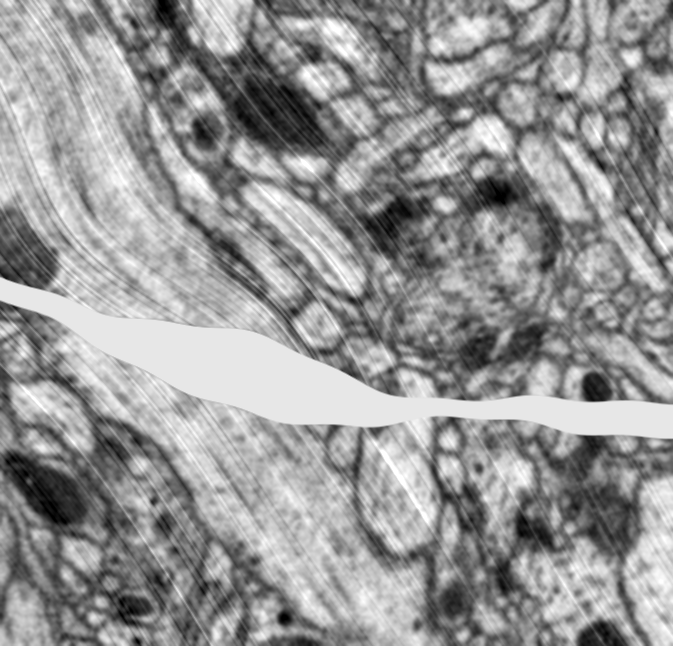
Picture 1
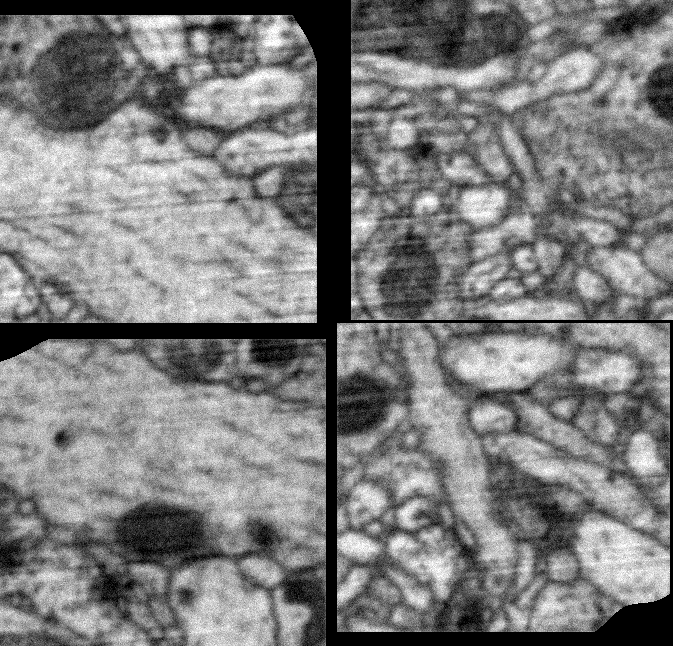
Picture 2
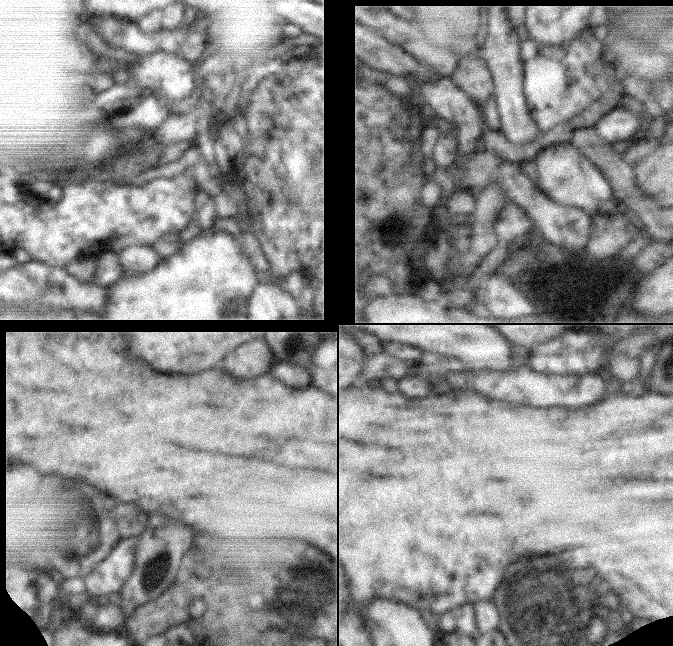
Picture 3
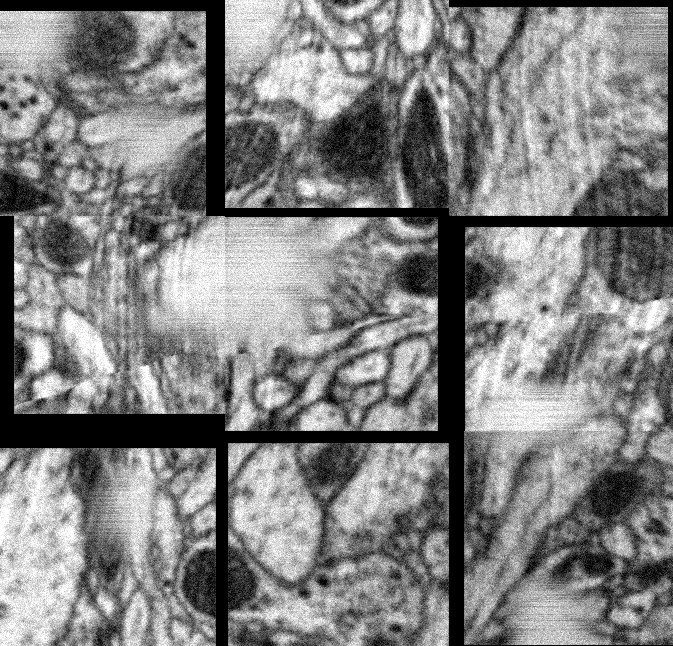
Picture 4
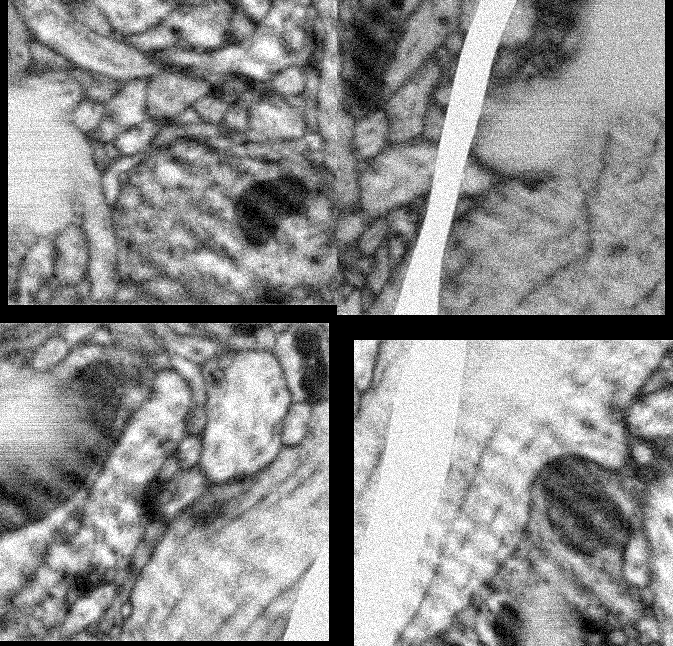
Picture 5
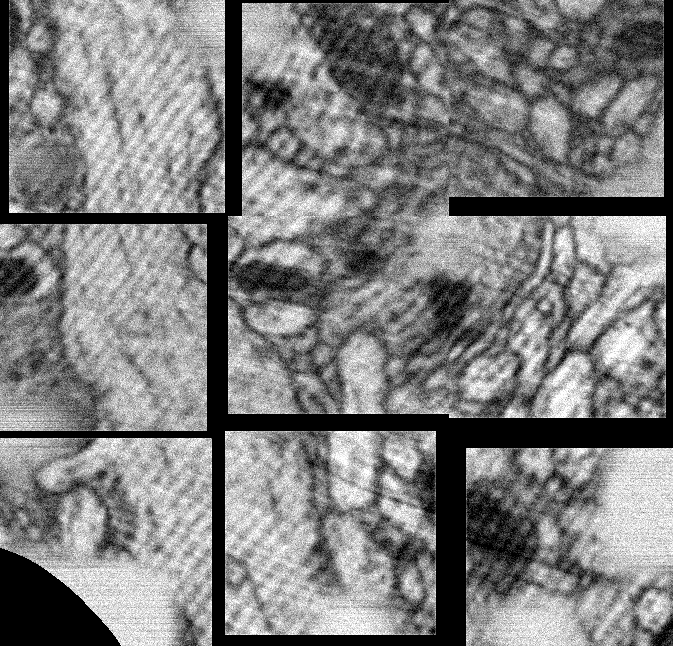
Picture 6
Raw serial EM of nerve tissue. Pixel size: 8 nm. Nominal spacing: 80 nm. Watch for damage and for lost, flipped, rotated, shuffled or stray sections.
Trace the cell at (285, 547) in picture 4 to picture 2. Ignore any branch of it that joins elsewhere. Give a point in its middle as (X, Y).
(229, 625)

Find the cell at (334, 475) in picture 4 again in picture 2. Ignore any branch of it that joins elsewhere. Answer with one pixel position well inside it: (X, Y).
(268, 572)

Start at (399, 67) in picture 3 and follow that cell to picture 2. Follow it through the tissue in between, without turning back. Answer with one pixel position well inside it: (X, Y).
(483, 206)

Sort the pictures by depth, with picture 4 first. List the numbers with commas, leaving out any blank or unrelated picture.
4, 1, 3, 6, 5, 2

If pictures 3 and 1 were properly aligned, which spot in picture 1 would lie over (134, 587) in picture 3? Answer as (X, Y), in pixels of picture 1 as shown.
(199, 629)

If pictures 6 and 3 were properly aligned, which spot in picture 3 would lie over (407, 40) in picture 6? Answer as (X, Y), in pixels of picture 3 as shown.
(130, 113)

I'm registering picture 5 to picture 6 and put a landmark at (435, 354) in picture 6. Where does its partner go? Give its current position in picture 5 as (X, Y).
(302, 182)

